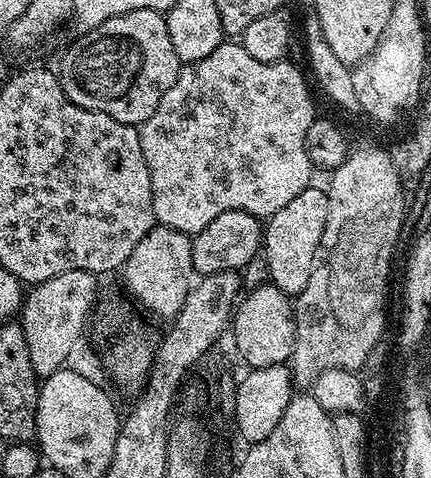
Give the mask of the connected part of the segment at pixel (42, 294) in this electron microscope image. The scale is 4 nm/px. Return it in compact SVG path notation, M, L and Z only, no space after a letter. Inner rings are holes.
M74 270L58 274L54 278L46 278L46 282L33 284L27 289L18 322L26 334L26 342L30 346L30 362L37 377L54 374L71 361L68 359L71 358L72 351L84 332L88 316L90 320L97 303L96 280L97 273Z

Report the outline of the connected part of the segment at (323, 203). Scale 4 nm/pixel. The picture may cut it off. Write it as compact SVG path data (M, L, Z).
M310 186L302 190L291 202L286 202L282 210L267 217L264 228L264 248L262 254L266 258L268 279L278 290L288 297L295 298L302 290L306 290L306 282L310 282L310 270L316 261L316 251L322 242L322 230L326 230L326 210L328 209L328 193L323 187Z

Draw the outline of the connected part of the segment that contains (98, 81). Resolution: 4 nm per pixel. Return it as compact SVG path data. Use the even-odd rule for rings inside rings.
M154 10L115 16L75 38L58 67L66 98L74 106L101 112L123 124L144 124L154 114L158 102L162 102L162 94L174 86L182 67L178 54L174 54L164 16Z

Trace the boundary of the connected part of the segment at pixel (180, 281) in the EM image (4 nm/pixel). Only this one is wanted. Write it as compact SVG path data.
M153 226L146 238L142 238L142 242L130 250L130 258L124 263L122 275L129 294L133 296L131 299L137 305L140 303L163 322L171 322L178 310L182 310L182 302L186 302L186 294L194 283L192 236L173 228Z

